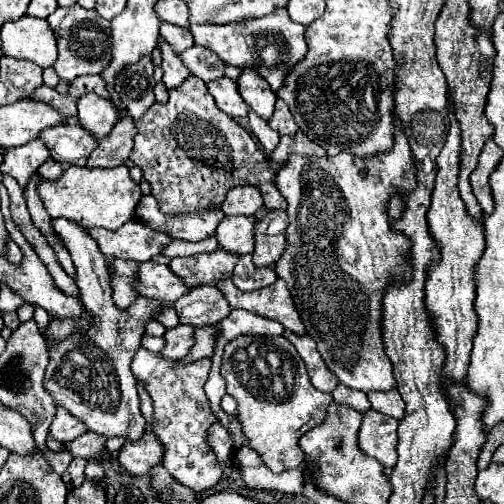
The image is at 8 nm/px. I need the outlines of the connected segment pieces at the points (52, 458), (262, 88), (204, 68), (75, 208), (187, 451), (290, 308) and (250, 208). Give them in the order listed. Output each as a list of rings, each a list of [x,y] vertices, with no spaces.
[[[49,451],[49,455],[45,453],[45,459],[49,461],[51,469],[57,473],[57,475],[63,475],[69,467],[69,463],[73,461],[73,455],[67,453],[67,451],[61,451],[61,453],[55,453],[55,451]]]
[[[243,69],[243,75],[239,77],[237,85],[239,85],[239,93],[243,101],[251,107],[251,111],[257,113],[261,119],[269,121],[277,101],[277,95],[271,91],[269,83],[263,81],[255,71]]]
[[[193,45],[187,51],[179,53],[179,57],[183,59],[185,67],[193,75],[197,75],[199,79],[203,79],[205,83],[213,81],[213,79],[219,79],[219,77],[225,75],[225,67],[227,65],[213,51],[207,51],[207,47]]]
[[[125,165],[101,169],[101,167],[67,167],[65,173],[55,181],[41,181],[39,195],[45,203],[49,217],[67,217],[85,229],[103,227],[119,229],[123,223],[131,221],[135,207],[141,199],[139,183],[131,181],[129,168]]]
[[[139,347],[131,363],[133,375],[143,381],[147,393],[153,399],[153,433],[165,445],[163,467],[173,479],[197,493],[209,489],[209,485],[215,485],[223,477],[223,465],[217,463],[207,445],[207,429],[217,421],[203,391],[209,369],[209,357],[197,359],[193,363],[181,363],[175,359],[163,359],[161,353],[153,353],[143,347]]]
[[[231,279],[219,281],[217,287],[229,301],[231,309],[247,309],[261,317],[279,321],[285,329],[293,331],[295,335],[307,333],[303,321],[299,319],[299,311],[295,311],[295,303],[291,299],[287,283],[283,283],[283,279],[277,279],[273,285],[251,293],[241,293]]]
[[[239,185],[231,189],[221,203],[221,211],[225,215],[255,215],[263,207],[261,191],[251,185]]]

